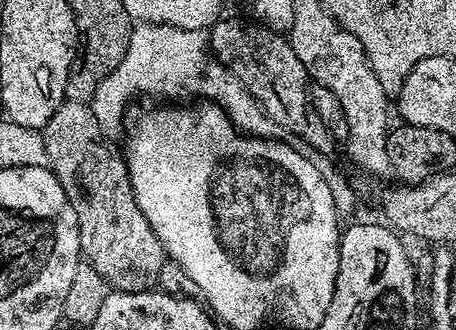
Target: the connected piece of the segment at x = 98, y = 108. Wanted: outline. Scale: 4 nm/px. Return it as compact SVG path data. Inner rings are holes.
M146 22L133 25L132 35L126 48L126 56L122 56L122 64L114 68L98 84L91 100L94 117L98 119L98 128L102 128L104 133L109 136L116 136L120 130L120 121L124 118L124 109L128 106L128 101L140 94L172 94L175 90L185 90L188 94L201 94L201 99L211 100L215 105L220 106L228 114L228 119L232 121L233 126L241 132L256 132L263 122L266 122L264 110L250 96L250 92L244 87L237 78L235 78L228 69L220 62L216 61L210 46L210 38L203 29L201 30L183 30L177 26L167 24L157 24L155 22Z

